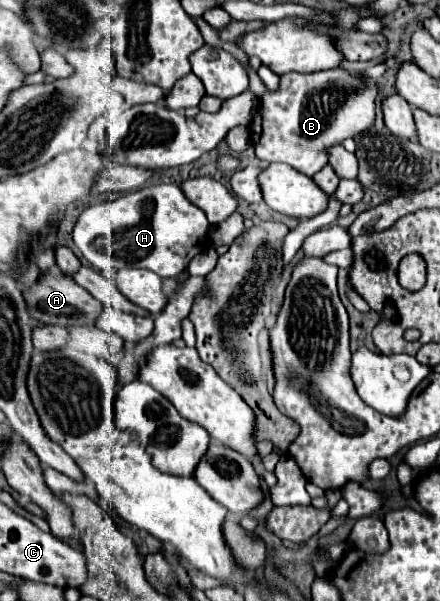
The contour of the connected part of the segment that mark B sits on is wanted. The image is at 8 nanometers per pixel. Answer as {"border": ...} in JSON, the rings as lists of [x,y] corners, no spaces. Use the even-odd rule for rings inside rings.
{"border":[[[194,17],[194,23],[198,25],[208,45],[226,49],[230,55],[234,55],[250,77],[250,91],[260,99],[260,107],[250,123],[252,145],[258,159],[266,163],[286,163],[312,177],[328,163],[330,147],[340,145],[348,137],[354,139],[356,135],[362,135],[364,131],[374,127],[378,95],[378,85],[374,81],[368,81],[342,67],[314,73],[294,71],[280,75],[278,89],[270,91],[258,77],[258,73],[250,67],[248,55],[238,49],[238,45],[222,41],[218,29],[214,29],[204,17]]]}

